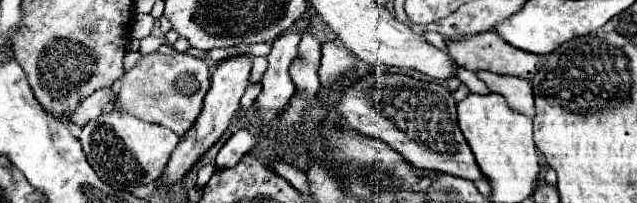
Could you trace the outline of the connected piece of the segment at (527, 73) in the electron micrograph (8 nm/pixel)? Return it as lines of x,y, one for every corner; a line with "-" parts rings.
495,30
485,32
481,36
471,36
471,38
461,38
461,40
445,40
445,42
447,42
451,58
459,66
473,70
473,72
489,70
489,72
497,72
497,74
509,74
509,76
519,76
519,78
531,80
535,76
535,72
539,72
539,68
547,60
545,56
533,56
531,52
523,52
523,50
507,44

